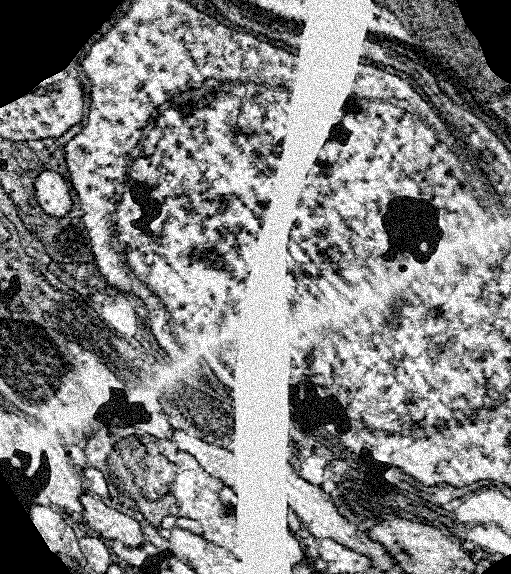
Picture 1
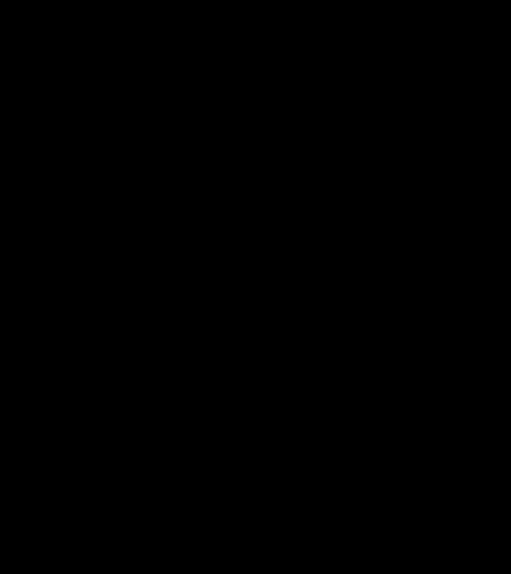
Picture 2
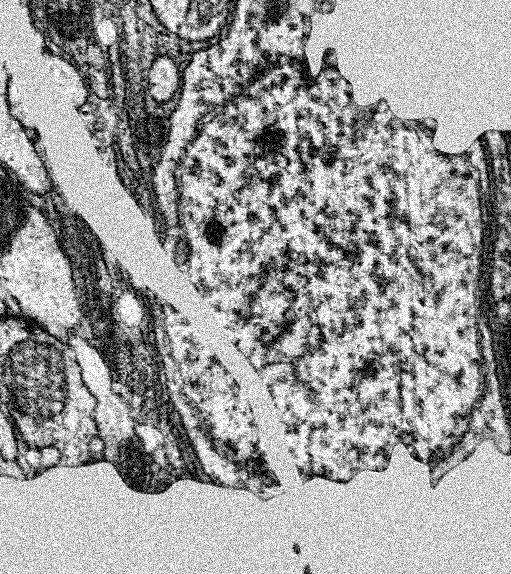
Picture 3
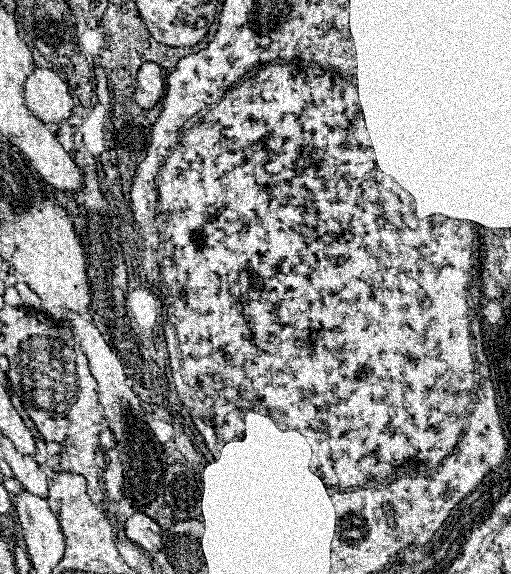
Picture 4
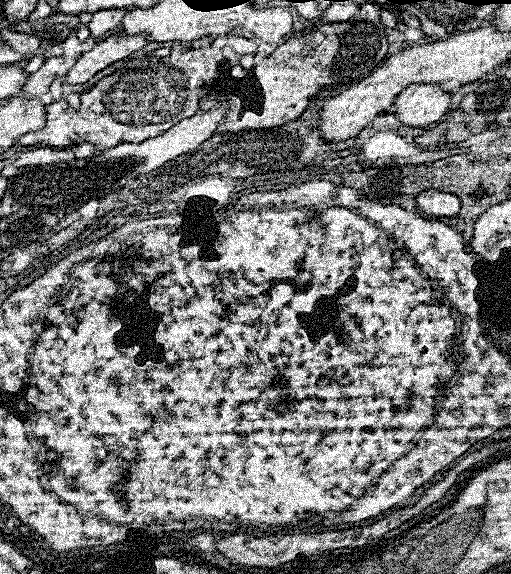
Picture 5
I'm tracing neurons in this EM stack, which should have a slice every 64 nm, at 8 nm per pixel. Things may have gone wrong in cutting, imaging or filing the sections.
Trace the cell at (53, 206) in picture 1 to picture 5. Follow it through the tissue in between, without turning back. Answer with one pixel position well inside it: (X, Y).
(435, 203)

